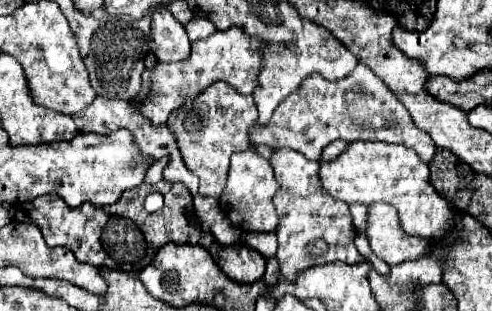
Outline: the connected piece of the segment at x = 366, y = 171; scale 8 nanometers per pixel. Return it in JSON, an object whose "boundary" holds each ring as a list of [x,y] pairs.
{"boundary":[[[353,141],[333,161],[321,161],[319,179],[323,189],[345,203],[363,203],[367,207],[375,203],[389,203],[397,209],[401,229],[407,235],[437,237],[449,223],[453,209],[429,183],[429,167],[403,145]]]}

